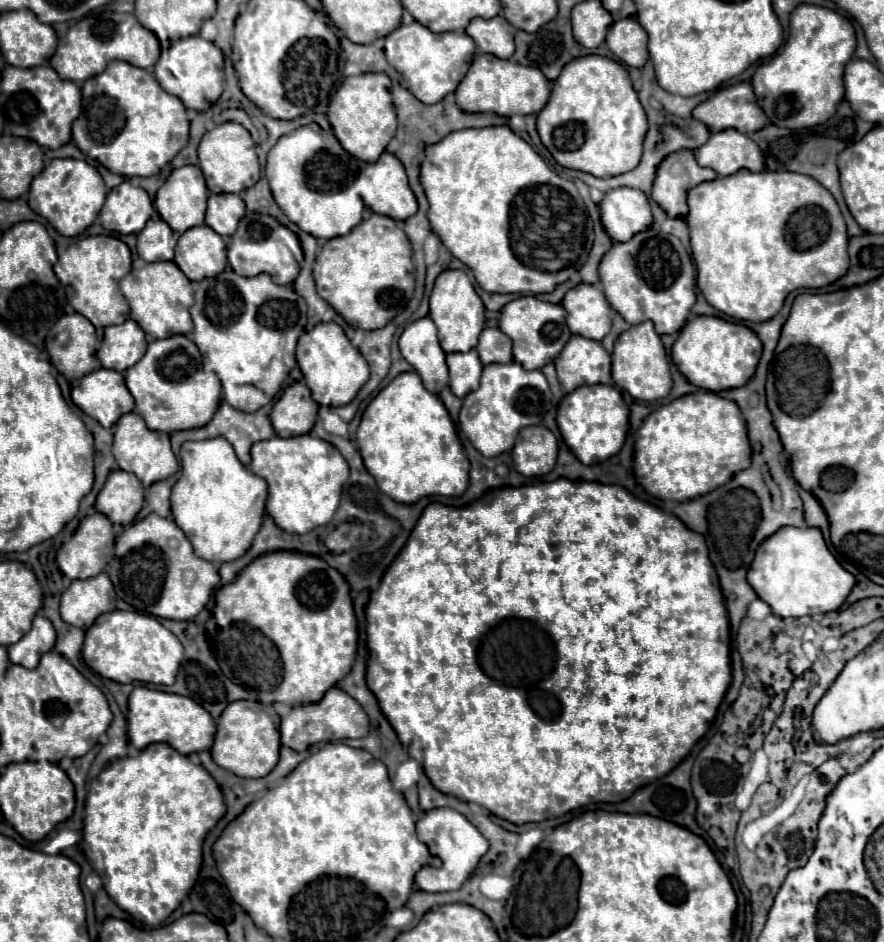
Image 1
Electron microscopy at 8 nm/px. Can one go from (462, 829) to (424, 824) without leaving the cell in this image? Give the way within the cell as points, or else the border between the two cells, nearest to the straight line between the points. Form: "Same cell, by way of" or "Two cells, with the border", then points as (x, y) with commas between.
Same cell, by way of (462, 828)

